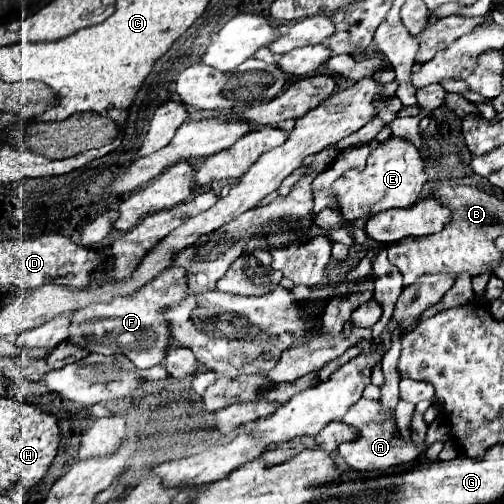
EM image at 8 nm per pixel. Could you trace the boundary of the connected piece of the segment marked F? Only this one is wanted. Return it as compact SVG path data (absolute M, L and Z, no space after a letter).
M182 268L168 270L168 274L162 274L160 278L146 284L136 296L132 298L114 298L112 302L92 304L82 310L72 312L72 338L70 342L80 344L88 350L102 350L104 354L126 354L136 368L152 368L156 366L164 356L166 350L172 346L172 334L170 334L170 322L162 316L164 310L170 306L182 302L188 296L188 274Z

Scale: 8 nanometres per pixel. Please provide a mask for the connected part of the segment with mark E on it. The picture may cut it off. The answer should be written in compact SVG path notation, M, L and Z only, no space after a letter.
M392 136L386 142L380 142L376 150L370 152L364 172L348 172L344 178L334 182L334 190L340 198L340 212L346 220L356 220L362 216L378 214L390 208L408 208L422 198L424 186L430 182L430 176L424 170L424 160L420 152L406 140Z

